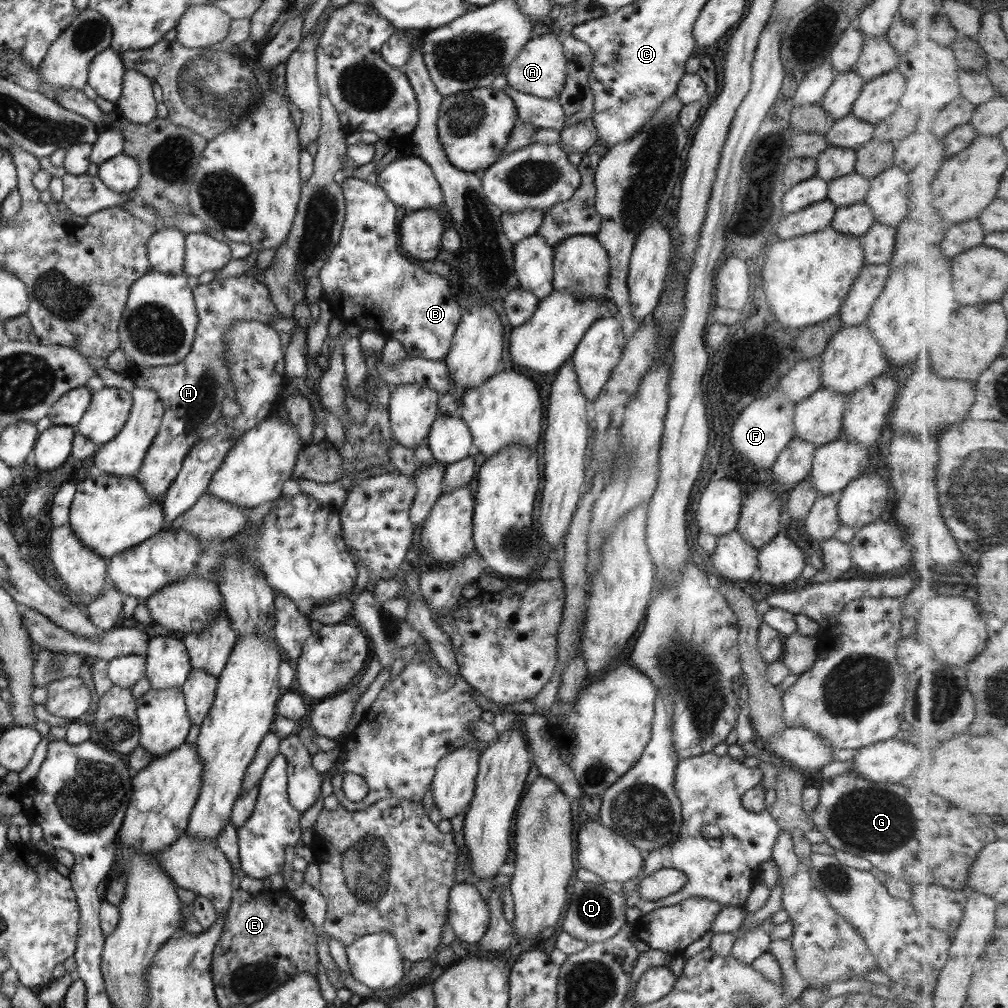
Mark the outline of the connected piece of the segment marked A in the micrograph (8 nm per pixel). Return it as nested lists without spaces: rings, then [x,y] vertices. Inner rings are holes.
[[[551,33],[532,35],[513,58],[513,62],[507,66],[504,76],[506,86],[513,87],[519,92],[544,99],[557,99],[566,76],[565,56],[558,36]]]

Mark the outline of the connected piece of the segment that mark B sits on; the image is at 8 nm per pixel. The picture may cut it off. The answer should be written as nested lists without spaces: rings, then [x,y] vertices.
[[[357,178],[343,179],[341,191],[346,212],[343,215],[342,231],[327,262],[317,273],[322,286],[322,299],[328,304],[333,316],[338,317],[353,333],[371,330],[386,340],[399,342],[407,357],[443,361],[451,347],[451,338],[462,313],[445,278],[409,263],[397,252],[399,233],[395,229],[395,204],[383,191],[368,184],[367,179]]]

